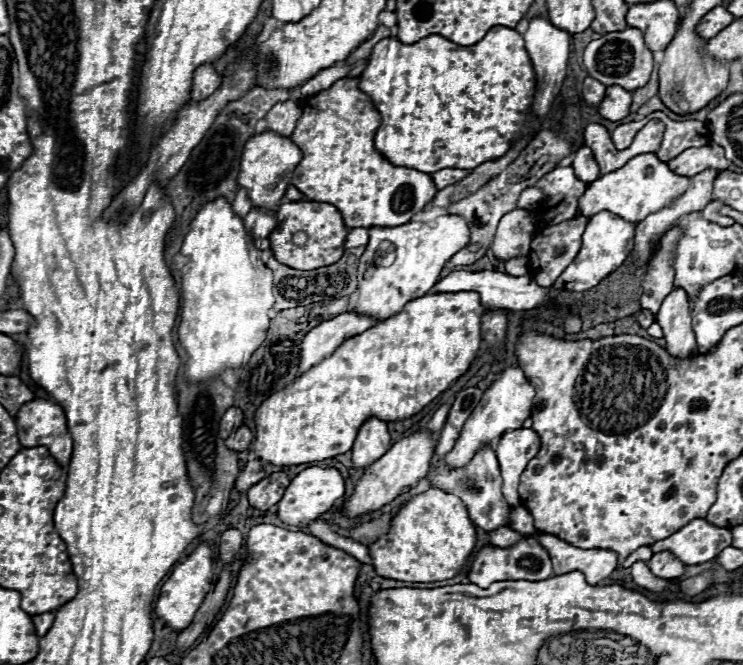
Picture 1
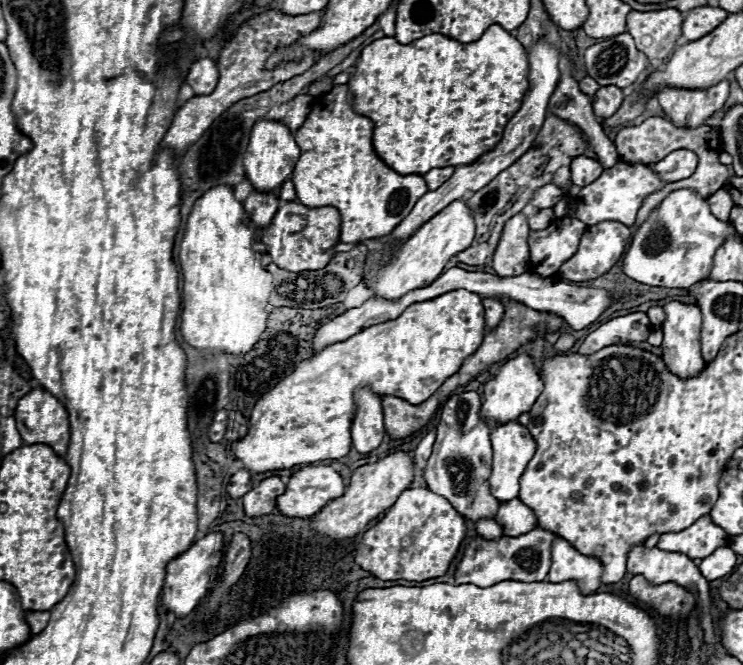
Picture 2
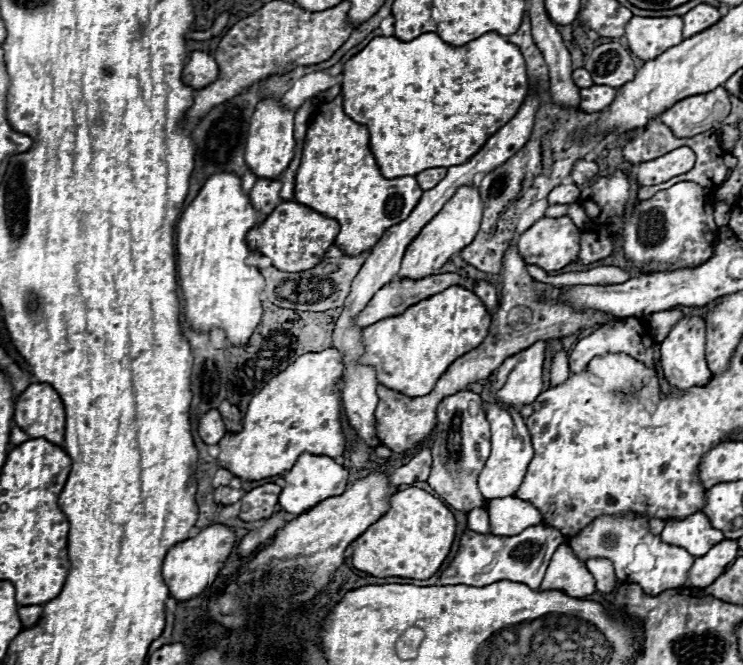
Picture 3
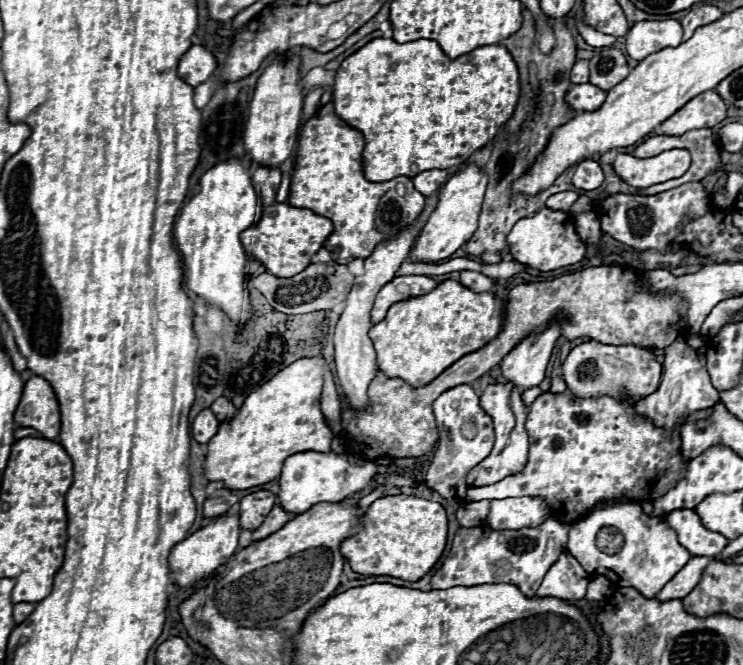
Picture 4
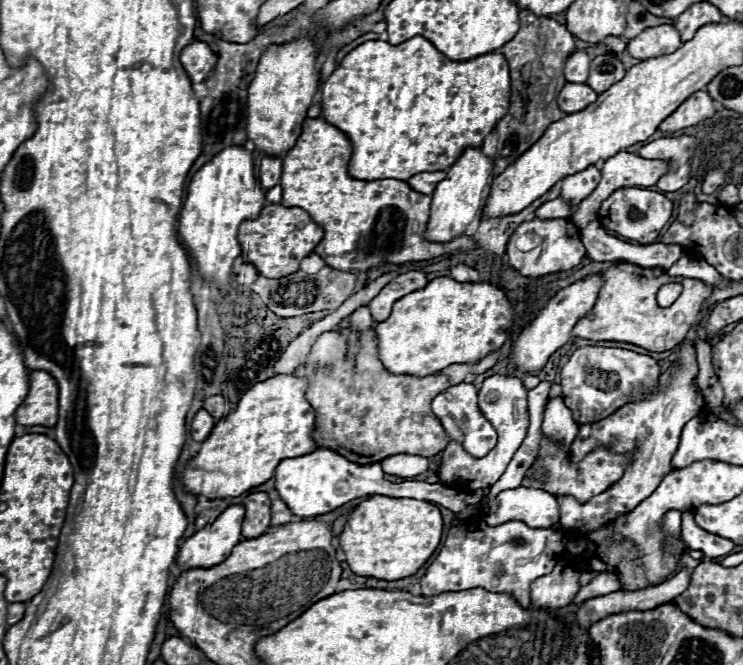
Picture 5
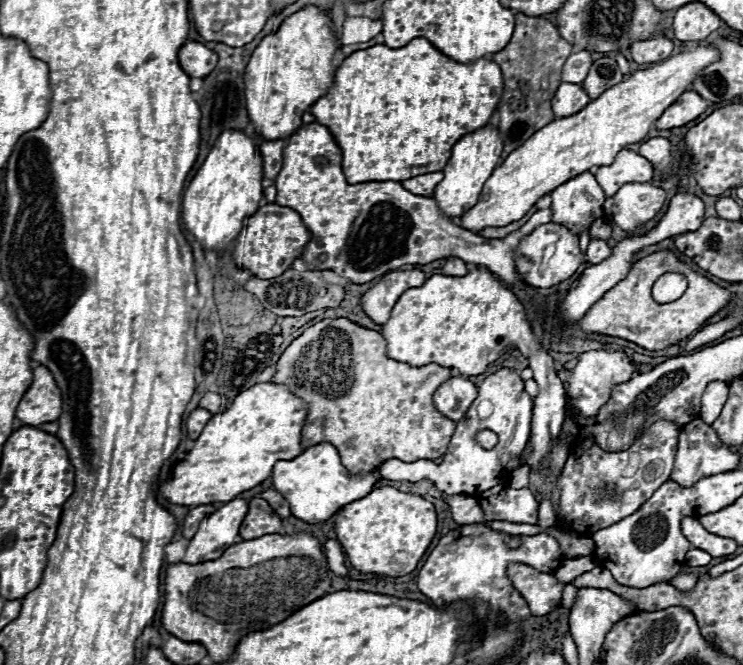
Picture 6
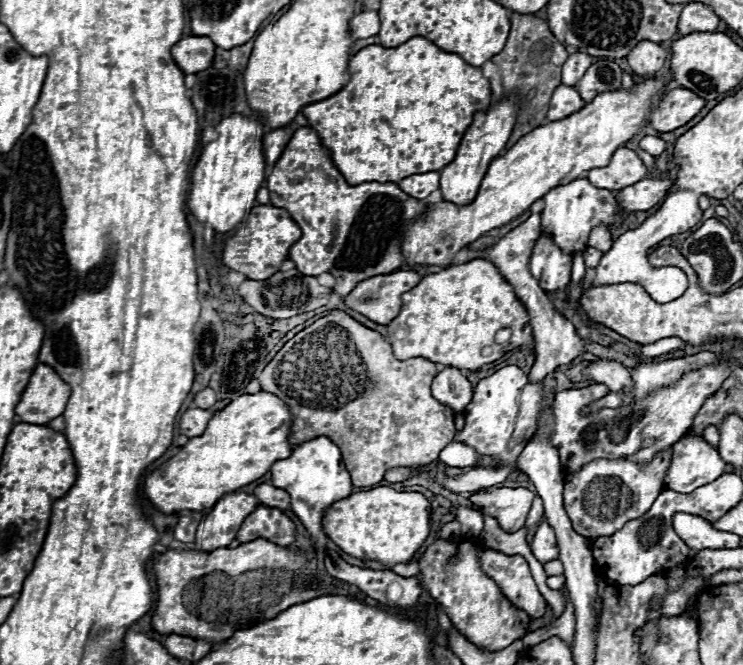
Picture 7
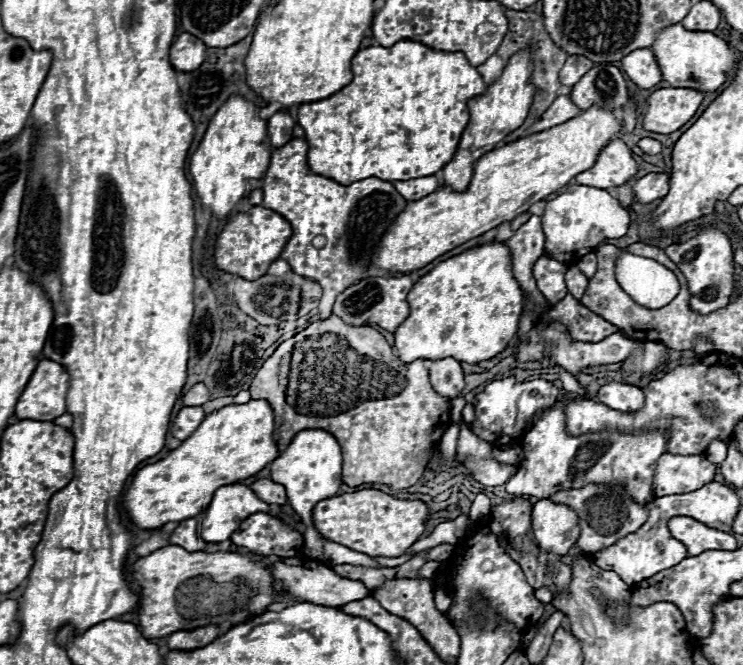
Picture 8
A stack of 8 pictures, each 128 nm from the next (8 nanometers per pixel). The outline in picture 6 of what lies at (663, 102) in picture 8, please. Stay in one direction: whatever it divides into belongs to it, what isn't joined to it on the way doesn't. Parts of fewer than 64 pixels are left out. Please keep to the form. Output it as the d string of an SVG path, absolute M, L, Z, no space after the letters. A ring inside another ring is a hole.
M686 92L686 94L682 94L682 98L678 98L678 102L674 102L662 114L662 118L658 118L656 128L658 130L670 130L670 128L684 126L684 124L692 122L694 118L698 118L706 108L708 108L708 102L700 94Z

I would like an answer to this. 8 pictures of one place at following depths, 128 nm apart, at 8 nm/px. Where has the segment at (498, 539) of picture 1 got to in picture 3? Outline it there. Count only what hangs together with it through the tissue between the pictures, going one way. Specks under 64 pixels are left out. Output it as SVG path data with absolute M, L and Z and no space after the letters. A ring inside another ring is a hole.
M474 508L468 512L468 528L478 534L490 534L488 514L482 508Z

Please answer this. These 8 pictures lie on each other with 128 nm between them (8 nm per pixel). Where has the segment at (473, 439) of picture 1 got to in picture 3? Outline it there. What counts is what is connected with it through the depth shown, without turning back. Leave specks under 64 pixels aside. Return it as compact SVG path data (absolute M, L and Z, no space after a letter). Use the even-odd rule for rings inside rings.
M536 342L526 350L510 356L496 372L496 382L492 386L494 402L504 408L532 404L542 392L542 364L544 364L544 344Z

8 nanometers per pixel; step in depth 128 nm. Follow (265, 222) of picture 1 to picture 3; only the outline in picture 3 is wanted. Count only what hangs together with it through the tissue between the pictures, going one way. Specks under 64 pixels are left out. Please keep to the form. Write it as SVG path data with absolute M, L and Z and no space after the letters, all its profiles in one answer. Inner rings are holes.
M258 178L249 193L250 203L258 212L270 214L280 204L280 189L282 184L279 180Z

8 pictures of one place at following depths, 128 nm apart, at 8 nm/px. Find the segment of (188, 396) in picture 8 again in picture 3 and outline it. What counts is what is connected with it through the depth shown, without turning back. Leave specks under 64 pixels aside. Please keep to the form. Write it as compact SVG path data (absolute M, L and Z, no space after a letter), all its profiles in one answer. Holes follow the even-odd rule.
M228 400L222 402L222 406L218 406L220 414L222 414L222 420L226 424L226 430L228 432L240 432L242 430L242 414L236 406L232 406Z

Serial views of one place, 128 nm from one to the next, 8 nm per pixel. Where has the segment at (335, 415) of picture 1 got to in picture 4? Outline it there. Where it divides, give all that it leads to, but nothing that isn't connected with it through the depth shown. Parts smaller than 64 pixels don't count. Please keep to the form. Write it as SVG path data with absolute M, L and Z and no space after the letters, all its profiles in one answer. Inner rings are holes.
M446 280L430 294L394 304L388 316L370 328L370 338L378 354L378 366L388 378L402 378L412 388L422 388L462 358L462 354L494 340L500 332L500 324L502 304L496 294L478 294L460 282ZM300 358L280 370L276 376L272 376L266 384L262 384L256 392L252 392L240 412L234 416L230 424L222 422L216 436L208 442L208 454L206 454L206 478L208 480L222 480L226 488L230 490L244 490L252 488L264 482L270 482L280 476L282 466L288 456L296 452L316 450L316 452L330 452L332 444L332 430L328 428L322 412L320 412L320 392L324 384L324 370L326 360L324 358Z

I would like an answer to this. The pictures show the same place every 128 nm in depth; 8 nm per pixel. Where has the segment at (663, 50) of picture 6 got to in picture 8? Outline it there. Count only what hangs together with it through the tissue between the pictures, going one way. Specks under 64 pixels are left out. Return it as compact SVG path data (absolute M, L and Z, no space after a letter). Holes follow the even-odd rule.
M640 48L624 56L622 68L640 88L652 88L662 80L662 72L652 48Z

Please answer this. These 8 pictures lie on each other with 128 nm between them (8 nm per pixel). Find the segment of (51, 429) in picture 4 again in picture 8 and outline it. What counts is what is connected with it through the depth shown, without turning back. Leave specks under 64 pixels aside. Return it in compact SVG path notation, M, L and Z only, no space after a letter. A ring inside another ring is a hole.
M42 360L16 404L16 418L52 422L66 412L66 394L66 368L58 366L56 362Z

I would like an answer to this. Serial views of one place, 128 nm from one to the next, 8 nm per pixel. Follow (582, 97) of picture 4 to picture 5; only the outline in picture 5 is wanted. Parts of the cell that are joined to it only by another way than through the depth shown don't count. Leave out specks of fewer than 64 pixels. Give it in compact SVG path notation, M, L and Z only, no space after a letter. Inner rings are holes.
M566 84L562 88L562 92L558 94L558 106L566 112L566 114L572 114L572 112L578 112L578 110L584 110L586 106L594 104L598 98L598 94L588 86L588 84Z

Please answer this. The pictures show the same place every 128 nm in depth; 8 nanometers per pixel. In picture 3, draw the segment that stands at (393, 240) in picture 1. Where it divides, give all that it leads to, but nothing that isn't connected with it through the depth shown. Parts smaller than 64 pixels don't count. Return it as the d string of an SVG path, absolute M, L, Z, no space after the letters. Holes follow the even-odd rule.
M462 186L456 190L454 198L450 198L444 208L422 228L422 232L414 238L414 242L406 248L402 266L396 274L396 280L420 280L426 276L432 276L438 268L442 268L456 252L460 252L462 248L466 248L478 228L480 228L480 220L482 220L482 200L478 196L478 190L474 186Z

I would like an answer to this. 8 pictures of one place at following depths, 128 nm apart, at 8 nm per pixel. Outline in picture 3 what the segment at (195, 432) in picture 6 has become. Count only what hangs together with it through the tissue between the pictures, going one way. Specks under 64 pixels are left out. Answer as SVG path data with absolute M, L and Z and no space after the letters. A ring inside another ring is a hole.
M218 410L206 412L206 414L202 416L202 420L200 420L198 432L200 432L200 438L202 438L206 444L218 444L220 438L226 434L220 412L218 412Z

